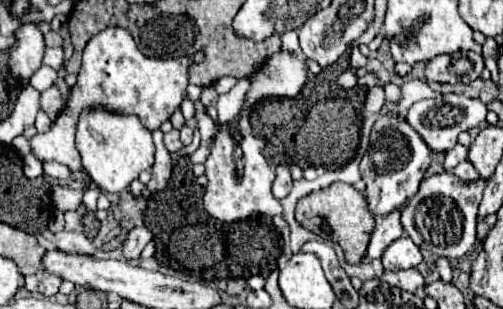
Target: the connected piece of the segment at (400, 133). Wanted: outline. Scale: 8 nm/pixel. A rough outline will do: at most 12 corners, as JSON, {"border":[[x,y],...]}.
{"border":[[397,116],[371,130],[361,160],[373,216],[401,208],[431,164]]}

